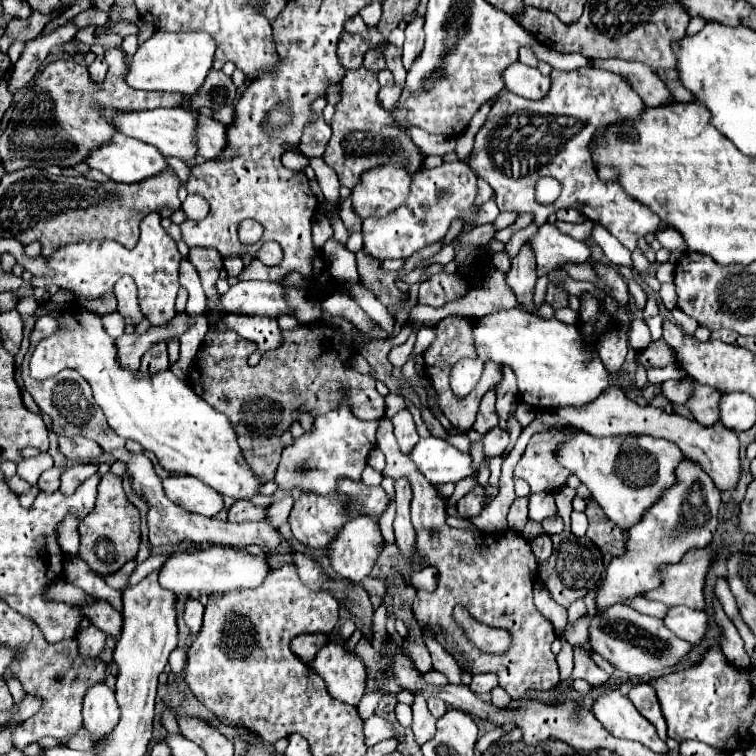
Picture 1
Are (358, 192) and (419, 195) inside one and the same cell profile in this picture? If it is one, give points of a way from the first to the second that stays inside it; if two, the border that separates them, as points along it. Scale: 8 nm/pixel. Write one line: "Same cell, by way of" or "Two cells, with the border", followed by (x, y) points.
Two cells, with the border (364, 220), (370, 218), (370, 216), (376, 218), (384, 217), (395, 211), (405, 201), (407, 195), (409, 195), (412, 174)

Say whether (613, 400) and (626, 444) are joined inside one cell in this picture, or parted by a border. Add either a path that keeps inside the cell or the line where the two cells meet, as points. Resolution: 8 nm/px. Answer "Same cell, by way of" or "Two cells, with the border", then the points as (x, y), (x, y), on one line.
Two cells, with the border (575, 429), (586, 431), (589, 435), (594, 435), (595, 437), (648, 435), (668, 439), (679, 446), (684, 458)

